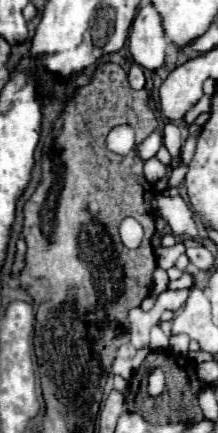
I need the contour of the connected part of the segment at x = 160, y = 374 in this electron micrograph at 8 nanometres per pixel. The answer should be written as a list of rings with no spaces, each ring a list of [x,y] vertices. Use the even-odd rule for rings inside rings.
[[[152,368],[148,372],[148,396],[156,398],[164,392],[166,388],[166,376],[164,376],[164,370],[162,368]]]

